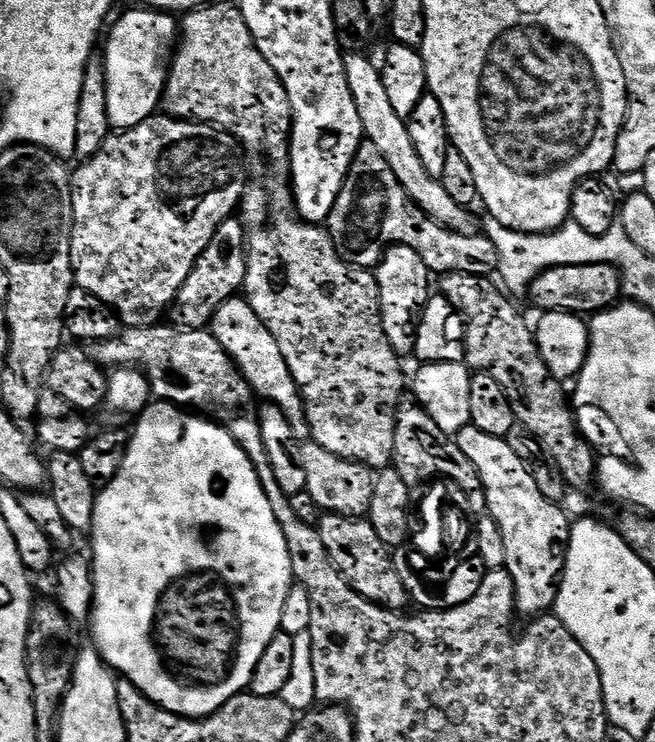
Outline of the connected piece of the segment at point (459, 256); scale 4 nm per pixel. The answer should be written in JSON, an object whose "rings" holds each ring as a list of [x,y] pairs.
{"rings":[[[369,140],[360,145],[358,154],[355,155],[348,178],[342,186],[342,194],[338,194],[338,202],[334,202],[334,210],[327,218],[326,227],[345,260],[356,265],[357,268],[375,269],[388,248],[394,244],[404,244],[417,249],[423,260],[427,262],[429,271],[434,274],[438,272],[437,275],[440,276],[447,275],[449,272],[461,272],[491,277],[500,266],[496,241],[491,235],[467,236],[469,234],[467,231],[450,229],[445,224],[438,223],[432,216],[428,216],[398,181],[398,176],[394,174],[380,148]]]}

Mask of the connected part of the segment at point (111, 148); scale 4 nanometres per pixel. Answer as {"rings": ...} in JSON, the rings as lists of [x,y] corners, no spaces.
{"rings":[[[157,114],[146,118],[146,122],[142,122],[133,128],[116,130],[106,138],[106,142],[102,146],[102,150],[98,150],[98,154],[94,154],[89,160],[83,161],[79,166],[80,169],[75,169],[74,179],[72,182],[72,271],[74,273],[75,287],[89,291],[94,294],[95,298],[100,298],[102,302],[108,304],[109,308],[113,309],[121,321],[130,328],[146,328],[149,324],[157,323],[161,319],[160,316],[164,312],[164,307],[175,305],[176,295],[180,293],[180,287],[186,282],[186,278],[190,274],[190,270],[194,266],[194,262],[198,262],[198,258],[202,254],[202,250],[206,250],[206,246],[210,246],[210,238],[214,238],[214,234],[218,230],[218,226],[222,226],[222,222],[226,222],[239,209],[241,200],[244,199],[244,194],[248,190],[250,183],[250,175],[248,176],[248,168],[244,165],[244,156],[246,157],[245,149],[242,147],[236,137],[225,132],[223,128],[218,128],[214,124],[201,124],[198,120],[178,120],[174,116],[167,114]]]}

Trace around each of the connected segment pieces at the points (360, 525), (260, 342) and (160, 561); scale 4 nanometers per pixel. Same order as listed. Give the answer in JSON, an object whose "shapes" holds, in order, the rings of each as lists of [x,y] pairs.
{"shapes":[[[[324,514],[320,517],[318,528],[322,546],[326,546],[334,566],[355,592],[384,608],[404,610],[409,607],[407,604],[410,589],[402,582],[397,561],[392,561],[393,553],[375,533],[374,526],[367,519]]],[[[233,298],[228,300],[210,321],[210,331],[213,332],[233,362],[240,367],[240,372],[246,378],[246,382],[256,393],[261,401],[276,404],[290,422],[294,434],[302,442],[309,439],[308,414],[304,399],[300,393],[300,387],[296,385],[294,374],[290,372],[290,366],[286,364],[286,358],[282,356],[282,350],[270,334],[270,330],[262,322],[258,314],[250,307],[247,299]]],[[[171,402],[149,403],[135,424],[136,433],[133,431],[128,441],[126,462],[122,462],[122,470],[118,470],[115,478],[97,491],[96,505],[93,508],[90,563],[94,594],[90,629],[92,628],[92,636],[96,639],[94,647],[113,673],[138,686],[138,690],[142,690],[142,694],[146,694],[146,698],[150,698],[158,706],[179,716],[213,716],[222,705],[230,702],[230,698],[239,696],[246,686],[251,685],[258,662],[262,662],[270,646],[271,637],[280,631],[284,593],[294,583],[290,550],[286,546],[282,526],[278,526],[278,518],[274,518],[270,498],[266,498],[266,490],[262,490],[262,482],[255,466],[223,424],[203,415],[193,414]]]]}

